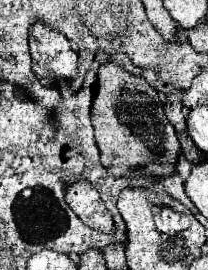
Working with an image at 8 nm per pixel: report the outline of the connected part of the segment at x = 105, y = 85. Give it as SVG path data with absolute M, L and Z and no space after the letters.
M116 63L100 65L92 123L100 149L100 161L110 175L124 177L132 171L140 171L146 175L150 173L158 181L176 173L178 157L182 153L180 141L164 113L164 99L142 77L128 73Z

